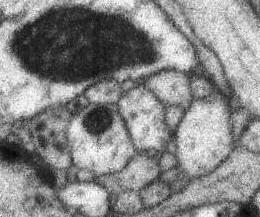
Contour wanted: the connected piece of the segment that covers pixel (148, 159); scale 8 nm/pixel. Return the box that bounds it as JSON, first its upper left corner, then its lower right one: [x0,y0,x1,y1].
[94,153,162,198]

